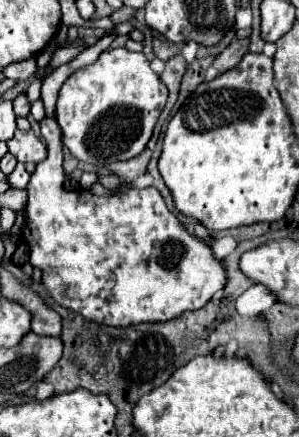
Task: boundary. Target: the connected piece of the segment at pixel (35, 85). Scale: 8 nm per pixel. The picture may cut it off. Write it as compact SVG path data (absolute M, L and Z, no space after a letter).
M48 68L44 74L44 76L42 78L37 78L35 79L31 85L29 86L29 88L27 89L27 91L25 92L28 101L30 103L34 102L35 100L40 98L40 89L41 89L41 84L44 80L44 78L46 78L46 76L50 75L50 72L52 72L53 69Z

